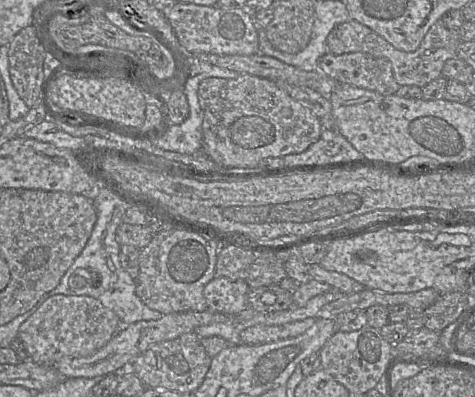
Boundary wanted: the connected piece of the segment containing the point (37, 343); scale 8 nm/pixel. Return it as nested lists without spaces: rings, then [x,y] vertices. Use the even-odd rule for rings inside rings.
[[[52,295],[19,327],[17,337],[24,344],[29,359],[37,365],[52,366],[64,357],[87,357],[101,349],[120,328],[118,316],[100,301],[83,295]]]

